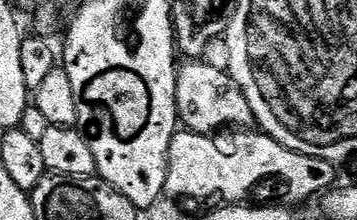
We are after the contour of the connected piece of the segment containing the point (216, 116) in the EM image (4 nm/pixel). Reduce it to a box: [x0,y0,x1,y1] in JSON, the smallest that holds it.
[176,62,253,134]

